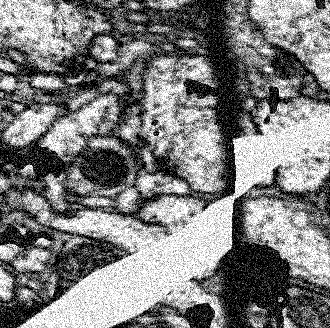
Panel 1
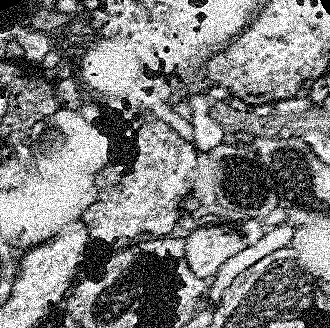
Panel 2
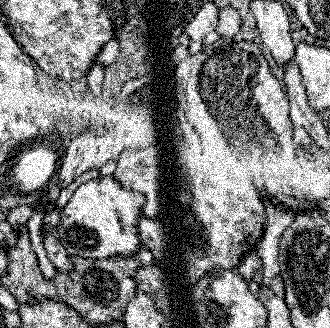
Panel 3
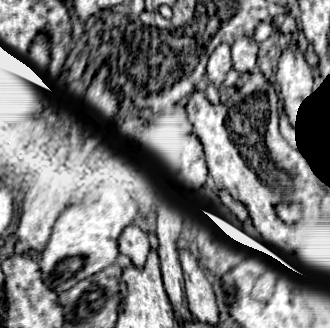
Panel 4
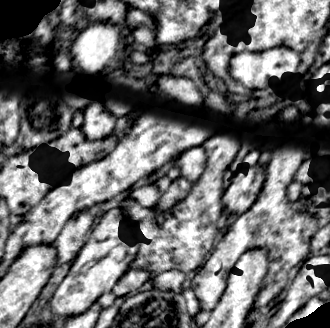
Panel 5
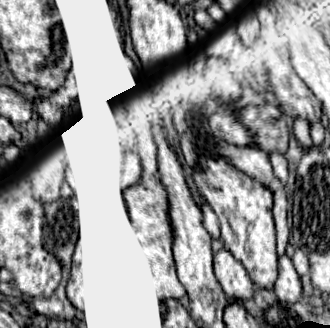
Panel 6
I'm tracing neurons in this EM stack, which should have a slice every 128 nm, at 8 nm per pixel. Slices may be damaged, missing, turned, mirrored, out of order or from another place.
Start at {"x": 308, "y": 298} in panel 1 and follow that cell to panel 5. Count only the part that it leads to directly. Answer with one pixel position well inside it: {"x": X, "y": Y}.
{"x": 89, "y": 278}

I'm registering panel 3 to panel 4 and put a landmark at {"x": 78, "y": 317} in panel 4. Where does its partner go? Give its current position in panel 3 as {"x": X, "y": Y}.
{"x": 105, "y": 285}

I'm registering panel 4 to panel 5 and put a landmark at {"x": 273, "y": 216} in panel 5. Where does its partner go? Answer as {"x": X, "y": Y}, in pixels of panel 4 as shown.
{"x": 230, "y": 132}

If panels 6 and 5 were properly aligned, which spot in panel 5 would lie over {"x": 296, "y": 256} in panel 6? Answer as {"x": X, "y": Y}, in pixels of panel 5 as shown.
{"x": 110, "y": 312}

